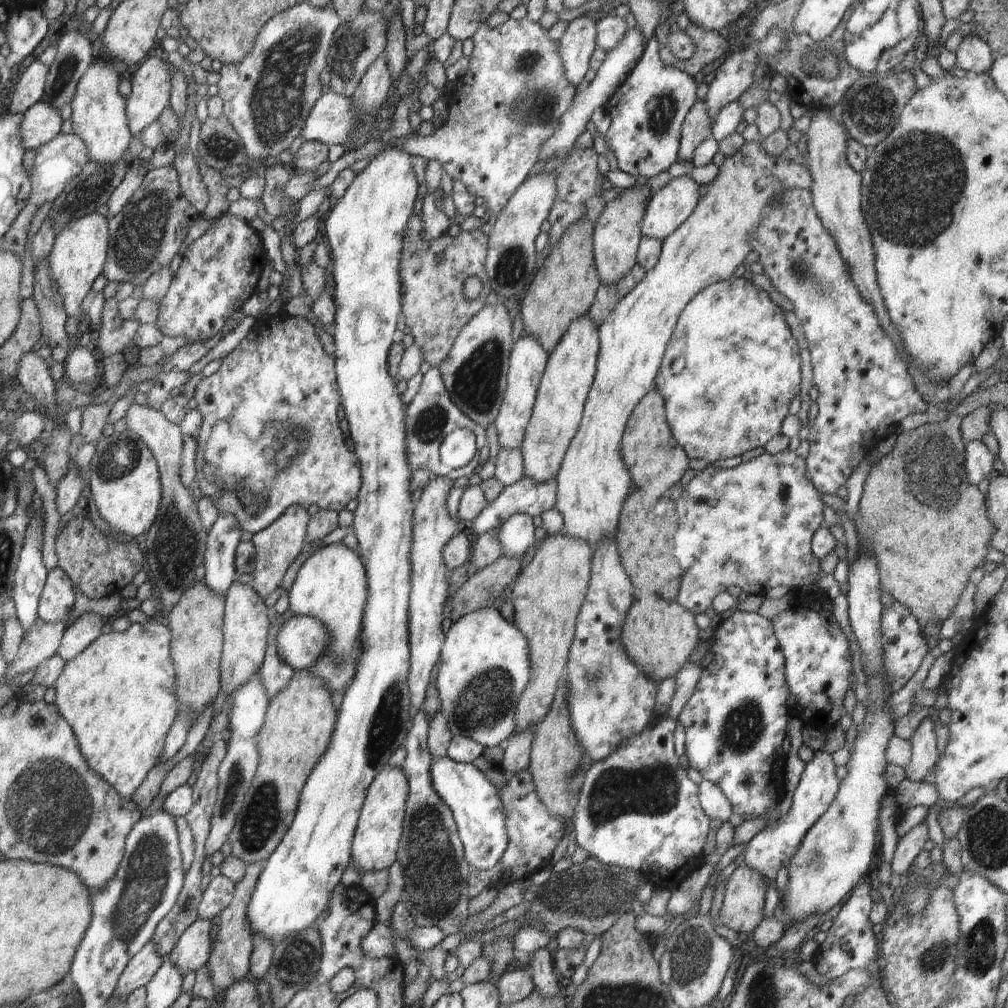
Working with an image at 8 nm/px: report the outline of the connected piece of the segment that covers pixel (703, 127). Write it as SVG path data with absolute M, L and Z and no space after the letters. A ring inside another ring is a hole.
M696 100L681 126L679 160L690 162L699 144L711 138L712 120L708 116L706 102Z

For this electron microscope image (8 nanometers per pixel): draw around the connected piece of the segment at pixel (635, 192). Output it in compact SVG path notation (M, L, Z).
M641 179L638 184L624 189L618 197L604 204L604 210L594 225L592 235L594 264L601 284L610 286L617 283L637 264L637 250L642 236L641 224L651 195L651 188L646 180Z

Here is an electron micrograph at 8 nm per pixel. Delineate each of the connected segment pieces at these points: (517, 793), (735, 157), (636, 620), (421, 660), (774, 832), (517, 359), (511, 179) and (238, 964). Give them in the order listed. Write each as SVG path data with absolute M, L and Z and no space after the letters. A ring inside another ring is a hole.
M529 768L520 772L506 770L503 773L506 784L497 791L506 816L504 826L506 826L508 844L502 858L492 868L486 871L472 869L467 880L467 893L472 898L479 896L486 887L499 889L515 880L528 881L529 877L538 870L551 867L552 852L565 834L564 818L554 818L540 802Z
M762 138L744 142L740 150L728 151L723 164L718 168L716 178L704 196L699 197L698 206L668 238L664 238L660 258L652 270L646 271L642 282L638 282L626 296L623 296L614 310L598 327L600 352L597 371L588 393L580 426L566 450L564 460L556 476L556 510L562 514L563 528L570 538L586 540L593 550L604 538L616 534L619 516L627 496L633 490L630 470L622 460L621 442L632 414L632 410L650 390L655 388L654 378L662 364L662 358L678 317L684 307L707 286L732 278L732 274L744 265L746 256L752 251L750 238L757 234L762 214L772 203L774 196L786 189L795 188L810 191L812 175L803 162L790 161L786 154L770 156L762 148Z
M650 592L634 599L621 632L622 646L628 658L657 685L666 678L676 678L701 640L694 617L695 614L682 608L677 600L666 602Z
M444 476L430 477L427 485L420 490L414 501L412 525L412 544L410 544L410 566L412 566L412 590L408 609L408 634L410 668L408 686L410 690L410 715L421 710L430 684L432 668L440 660L440 651L445 639L442 630L444 602L447 600L448 573L450 568L444 562L444 546L460 532L462 524L458 518L450 516L446 510L446 499L452 489L453 481Z
M819 750L814 752L814 756L805 764L805 769L801 774L800 781L792 798L792 805L786 816L781 816L772 828L765 828L759 832L750 842L747 842L744 853L744 865L768 880L774 880L778 870L784 866L788 869L790 858L798 852L798 846L802 844L802 838L808 834L808 830L814 826L817 820L828 810L830 804L840 786L840 780L836 776L836 768L832 757L828 752Z
M522 333L517 342L513 344L508 363L504 402L502 402L495 420L498 435L497 443L500 445L500 448L521 450L525 430L532 416L537 390L547 362L548 352L542 348L542 344L538 342L538 338L534 338L532 334Z
M527 16L522 19L509 18L504 24L488 28L482 22L472 36L474 48L469 56L465 74L457 80L451 92L443 92L448 110L448 120L433 134L393 138L390 142L378 142L378 152L387 145L395 145L410 155L437 159L452 180L462 182L472 196L484 198L484 206L494 216L504 210L514 190L528 178L534 164L540 160L544 142L556 132L560 118L570 110L578 89L566 80L564 66L558 56L558 41L554 41L538 22Z
M263 863L248 864L246 866L246 874L242 876L240 882L235 883L235 891L230 904L220 914L220 920L215 927L215 935L213 937L213 949L208 959L208 975L212 984L216 989L212 994L218 999L225 992L226 988L230 988L234 982L242 980L249 976L249 970L251 967L252 952L254 952L254 945L252 944L252 932L250 924L248 924L248 903L254 894L256 888L256 882L260 872L262 872Z

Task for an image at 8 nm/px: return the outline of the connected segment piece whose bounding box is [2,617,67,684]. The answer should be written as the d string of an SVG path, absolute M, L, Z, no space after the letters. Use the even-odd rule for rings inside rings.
M40 617L36 618L34 624L30 626L30 630L25 632L16 658L8 666L8 676L3 678L2 684L28 670L35 670L41 662L57 654L66 629L66 623L54 622L52 624L44 622Z

